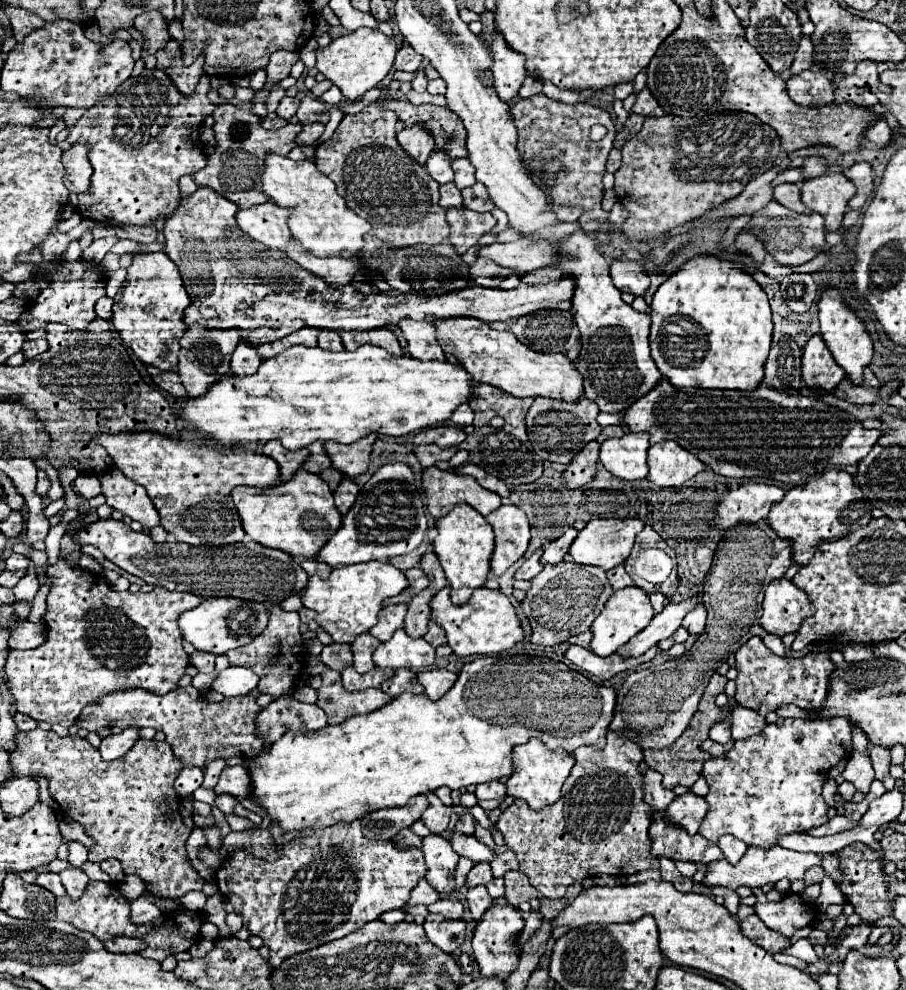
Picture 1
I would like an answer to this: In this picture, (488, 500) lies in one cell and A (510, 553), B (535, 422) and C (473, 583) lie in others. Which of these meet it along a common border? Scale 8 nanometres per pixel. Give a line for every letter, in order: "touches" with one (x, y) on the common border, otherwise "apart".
A: touches (493, 510)
B: apart
C: touches (466, 504)

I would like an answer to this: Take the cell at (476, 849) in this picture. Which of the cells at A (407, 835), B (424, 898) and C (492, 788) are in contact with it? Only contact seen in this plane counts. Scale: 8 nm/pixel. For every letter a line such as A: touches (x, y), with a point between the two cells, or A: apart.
A: apart
B: apart
C: apart

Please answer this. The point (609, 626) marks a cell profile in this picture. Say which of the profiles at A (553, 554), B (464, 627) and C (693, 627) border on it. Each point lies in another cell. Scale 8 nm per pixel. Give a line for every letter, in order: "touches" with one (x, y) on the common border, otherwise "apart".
A: apart
B: apart
C: apart

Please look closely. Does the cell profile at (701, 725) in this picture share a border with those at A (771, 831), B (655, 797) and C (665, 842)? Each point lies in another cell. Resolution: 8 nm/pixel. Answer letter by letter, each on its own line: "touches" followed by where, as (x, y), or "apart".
A: touches (703, 764)
B: touches (661, 778)
C: apart

